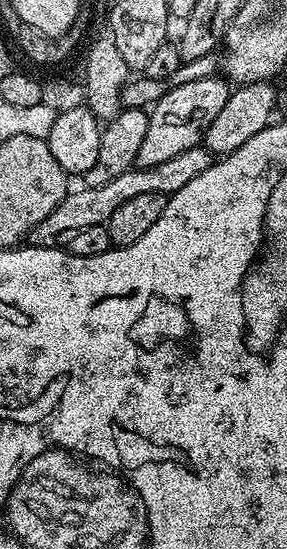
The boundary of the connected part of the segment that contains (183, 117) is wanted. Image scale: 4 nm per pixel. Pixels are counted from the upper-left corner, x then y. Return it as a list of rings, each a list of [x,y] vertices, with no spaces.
[[[219,76],[189,80],[172,85],[172,87],[172,90],[171,87],[164,89],[163,94],[150,107],[147,116],[149,129],[145,132],[141,152],[137,152],[135,166],[165,164],[165,160],[173,160],[173,156],[200,145],[205,128],[213,124],[217,112],[221,112],[229,93],[228,83]]]

